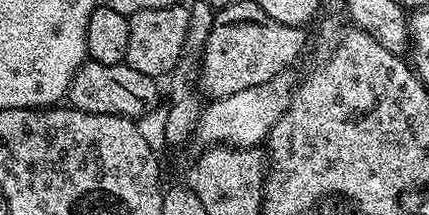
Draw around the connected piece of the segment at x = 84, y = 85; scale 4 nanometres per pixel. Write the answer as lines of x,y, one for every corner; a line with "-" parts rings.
87,59
72,78
68,100
73,107
92,114
112,114
115,118
120,116
139,118
153,108
159,107
158,84
159,81
155,77
140,74
140,70
132,70
124,62
101,64

